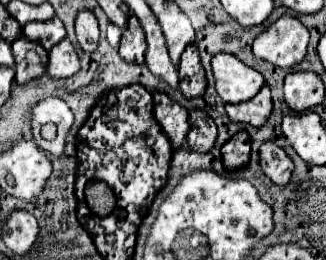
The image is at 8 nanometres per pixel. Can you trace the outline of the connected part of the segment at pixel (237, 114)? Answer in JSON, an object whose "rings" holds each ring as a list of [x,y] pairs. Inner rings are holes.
{"rings":[[[264,85],[258,91],[258,95],[246,103],[226,105],[226,113],[234,123],[248,123],[252,127],[262,127],[272,113],[272,99],[270,99],[268,85]]]}

